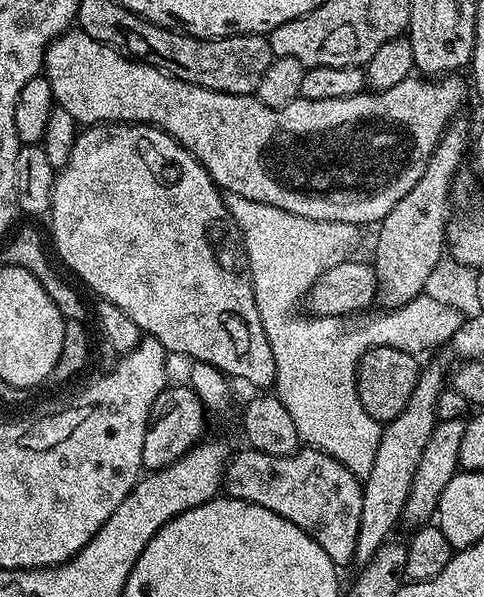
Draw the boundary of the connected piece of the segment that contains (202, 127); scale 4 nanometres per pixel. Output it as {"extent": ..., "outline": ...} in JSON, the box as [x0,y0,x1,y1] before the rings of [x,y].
{"extent":[42,26,464,225],"outline":[[[73,26],[49,44],[44,55],[42,74],[50,82],[52,99],[62,110],[74,114],[77,125],[91,126],[94,124],[151,124],[153,128],[160,128],[177,140],[187,152],[194,154],[198,162],[210,174],[217,188],[225,193],[233,192],[242,198],[250,198],[250,202],[266,202],[266,206],[278,206],[290,214],[305,216],[308,220],[333,220],[339,224],[379,225],[380,221],[398,206],[402,197],[412,189],[414,182],[422,178],[422,170],[426,170],[426,162],[430,162],[430,154],[434,154],[434,146],[438,146],[440,136],[448,129],[448,123],[457,115],[456,112],[464,104],[464,84],[456,74],[445,74],[439,78],[409,78],[398,82],[398,86],[390,86],[385,92],[365,90],[357,96],[346,98],[322,98],[321,100],[305,100],[303,98],[290,102],[281,108],[266,106],[255,95],[239,96],[215,92],[202,86],[194,86],[192,82],[182,82],[178,78],[168,75],[161,68],[153,64],[145,64],[143,60],[134,60],[117,52],[108,44],[90,38],[79,26]]]}

